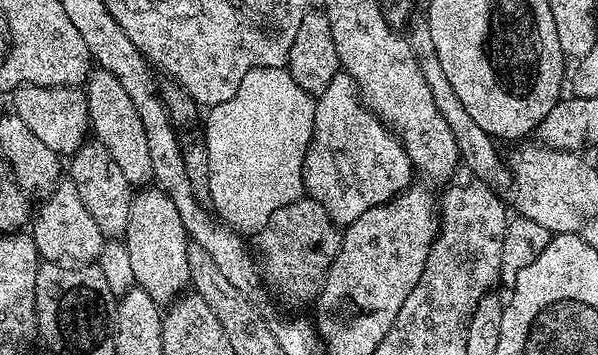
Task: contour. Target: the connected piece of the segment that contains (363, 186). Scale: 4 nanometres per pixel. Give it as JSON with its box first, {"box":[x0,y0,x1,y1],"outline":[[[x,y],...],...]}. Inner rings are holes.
{"box":[302,71,412,225],"outline":[[[339,71],[332,79],[332,83],[328,83],[328,87],[324,87],[324,91],[317,94],[314,106],[314,138],[310,140],[304,159],[302,183],[305,192],[326,208],[335,225],[351,225],[353,221],[360,219],[360,215],[364,215],[364,211],[390,201],[410,186],[412,166],[404,147],[387,129],[386,124],[363,103],[358,95],[358,85],[351,77]]]}

